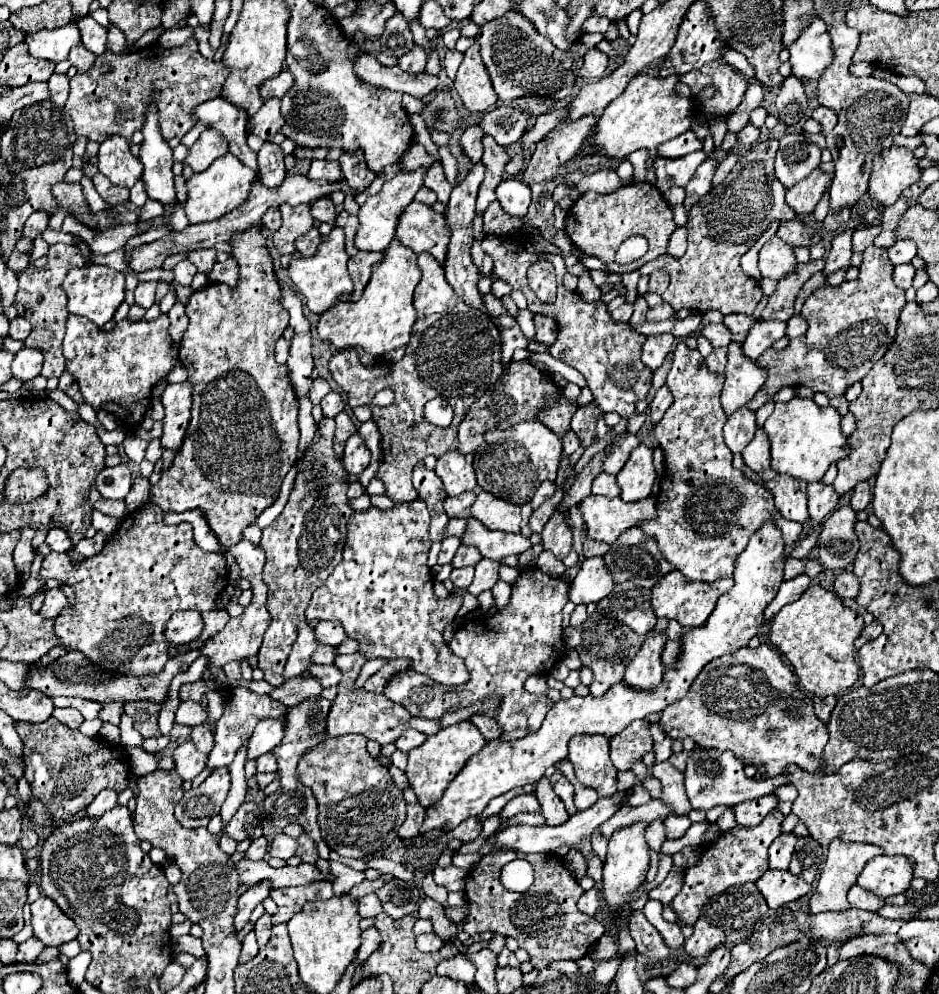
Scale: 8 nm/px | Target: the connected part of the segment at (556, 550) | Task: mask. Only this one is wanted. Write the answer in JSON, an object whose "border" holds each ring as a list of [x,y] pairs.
{"border":[[[561,513],[551,515],[541,531],[543,549],[551,551],[557,559],[565,559],[573,547],[573,533]]]}

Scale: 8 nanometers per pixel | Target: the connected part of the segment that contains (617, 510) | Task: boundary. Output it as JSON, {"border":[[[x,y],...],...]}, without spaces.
{"border":[[[589,495],[581,503],[577,503],[577,509],[581,511],[581,515],[585,519],[587,537],[609,543],[609,545],[621,535],[621,531],[637,525],[643,519],[655,517],[653,499],[625,503],[619,497],[607,499],[607,497]]]}

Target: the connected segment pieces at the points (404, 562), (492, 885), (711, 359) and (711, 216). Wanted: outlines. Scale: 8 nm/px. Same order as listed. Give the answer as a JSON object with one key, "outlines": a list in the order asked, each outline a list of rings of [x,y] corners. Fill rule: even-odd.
{"outlines":[[[[421,499],[395,505],[387,511],[377,507],[371,507],[369,511],[357,511],[349,519],[349,537],[343,549],[343,559],[327,577],[327,581],[313,593],[305,617],[319,621],[339,621],[347,637],[359,641],[359,651],[367,659],[407,657],[411,659],[411,669],[425,673],[429,679],[449,687],[463,685],[465,681],[469,681],[469,673],[461,657],[451,655],[449,647],[443,641],[443,629],[455,619],[462,596],[448,596],[445,601],[435,599],[431,569],[427,567],[429,547],[429,511]]],[[[494,849],[479,861],[473,873],[469,873],[463,893],[469,907],[465,933],[481,935],[491,931],[517,939],[519,947],[529,953],[529,961],[535,969],[545,969],[551,961],[559,959],[581,959],[605,933],[601,921],[595,917],[585,917],[577,909],[577,899],[583,895],[583,889],[555,855],[523,854],[511,850],[504,851],[502,855],[502,849]],[[519,857],[527,857],[535,869],[535,883],[525,893],[507,891],[501,887],[500,881],[502,867]]],[[[715,349],[707,359],[707,365],[713,373],[725,373],[725,365],[727,365],[727,349]]],[[[769,139],[753,145],[745,155],[739,157],[737,165],[725,179],[721,189],[711,189],[689,213],[689,247],[681,259],[671,255],[659,255],[657,259],[645,263],[639,271],[649,275],[655,269],[665,269],[671,277],[663,299],[675,309],[691,309],[697,313],[707,313],[711,309],[729,313],[753,315],[757,303],[763,297],[759,283],[747,277],[741,267],[741,255],[759,239],[773,219],[789,221],[795,219],[793,209],[785,203],[785,187],[777,181],[773,171],[773,161],[779,141]]]]}

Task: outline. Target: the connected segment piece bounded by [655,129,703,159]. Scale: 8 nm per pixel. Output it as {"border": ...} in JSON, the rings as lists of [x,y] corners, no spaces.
{"border":[[[689,129],[681,135],[677,135],[675,139],[667,141],[667,143],[661,143],[655,151],[657,151],[657,157],[665,157],[665,159],[675,159],[675,157],[685,157],[687,153],[693,153],[697,149],[701,149],[703,143],[695,137],[695,133]]]}

